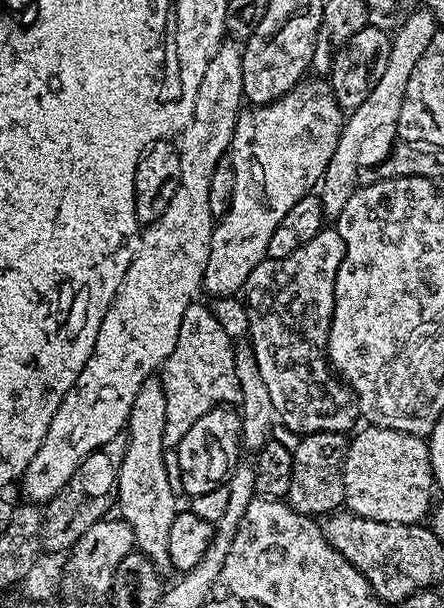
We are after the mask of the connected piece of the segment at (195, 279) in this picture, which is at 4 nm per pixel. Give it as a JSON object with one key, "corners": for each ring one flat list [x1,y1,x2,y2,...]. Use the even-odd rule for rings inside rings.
{"corners":[[225,41,217,53,213,53,201,77,201,86,197,88,193,105,193,117,177,139,181,161,181,181,177,185,177,193,173,193,173,201,169,201,162,217,142,232,137,253,125,273,115,300,101,321,93,353,69,393,65,393,57,413,53,413,45,441,41,441,41,449,37,449,33,461,29,461,23,473,21,486,32,504,46,504,66,485,69,477,73,477,77,465,81,465,89,453,100,450,106,443,124,434,133,397,137,397,141,385,152,378,173,353,177,345,177,333,181,333,181,317,185,317,185,309,189,309,191,302,198,296,195,294,200,294,205,265,209,261,211,231,217,222,209,209,209,181,213,177,213,169,217,169,219,162,228,154,235,122,239,120,244,103,243,48,238,42]]}

